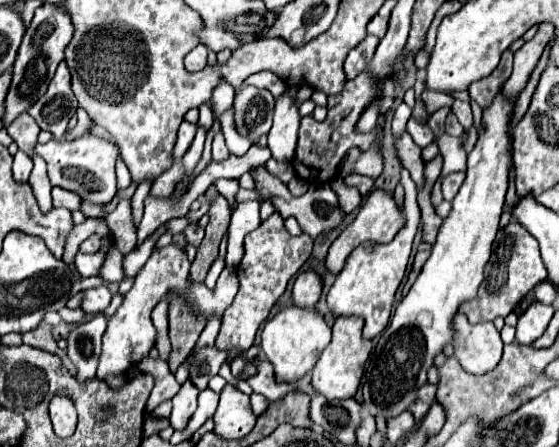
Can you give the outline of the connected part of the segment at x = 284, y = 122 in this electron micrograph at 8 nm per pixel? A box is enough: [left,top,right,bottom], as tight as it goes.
[267,87,301,163]

